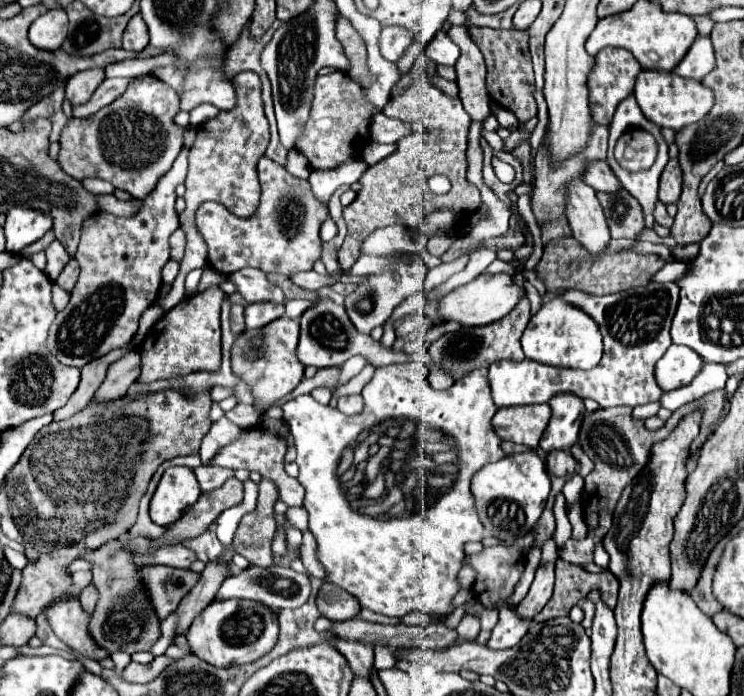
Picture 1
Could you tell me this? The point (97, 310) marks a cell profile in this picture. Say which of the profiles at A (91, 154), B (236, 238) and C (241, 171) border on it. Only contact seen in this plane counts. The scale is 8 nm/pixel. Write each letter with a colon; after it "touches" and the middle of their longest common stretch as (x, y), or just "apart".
A: touches (165, 173)
B: apart
C: touches (187, 165)

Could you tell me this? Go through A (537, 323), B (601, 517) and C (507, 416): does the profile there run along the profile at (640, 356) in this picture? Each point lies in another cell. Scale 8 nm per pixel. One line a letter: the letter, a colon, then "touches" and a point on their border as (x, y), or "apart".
A: touches (567, 367)
B: touches (618, 405)
C: touches (522, 405)

